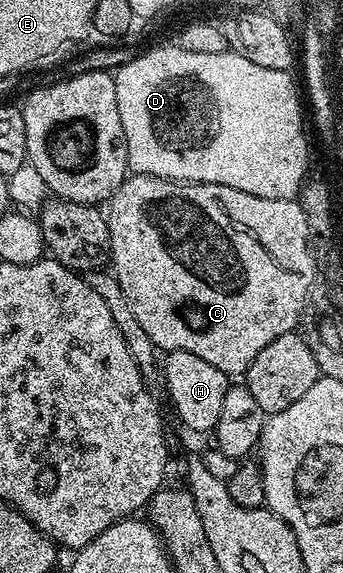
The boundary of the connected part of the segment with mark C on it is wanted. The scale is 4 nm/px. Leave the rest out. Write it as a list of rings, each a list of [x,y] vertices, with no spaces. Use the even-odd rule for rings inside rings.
[[[132,174],[124,179],[124,183],[108,199],[106,217],[110,232],[111,273],[115,274],[118,284],[122,284],[122,292],[126,292],[126,300],[130,300],[130,308],[134,311],[138,324],[142,324],[146,336],[150,336],[150,340],[154,340],[154,344],[161,351],[194,352],[194,356],[202,356],[202,360],[214,364],[214,368],[218,368],[223,374],[243,375],[254,356],[258,356],[258,352],[262,352],[266,344],[278,340],[278,336],[293,333],[301,325],[306,303],[318,282],[318,258],[314,252],[312,255],[312,246],[308,243],[308,216],[299,201],[290,198],[270,200],[262,196],[250,196],[250,192],[238,192],[238,188],[226,188],[213,182],[179,182],[173,178]]]

